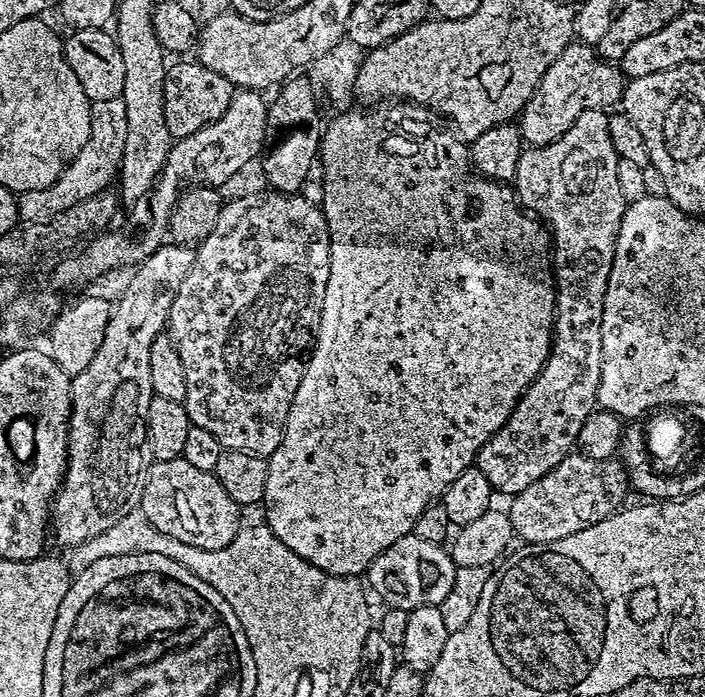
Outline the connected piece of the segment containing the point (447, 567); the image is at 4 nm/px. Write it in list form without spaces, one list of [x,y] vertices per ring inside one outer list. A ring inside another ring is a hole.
[[[409,534],[396,540],[386,553],[381,553],[376,557],[373,561],[373,569],[378,570],[378,579],[375,580],[374,584],[391,605],[390,607],[407,612],[415,608],[439,607],[443,604],[455,586],[458,573],[451,553],[443,545],[422,539],[415,534]]]

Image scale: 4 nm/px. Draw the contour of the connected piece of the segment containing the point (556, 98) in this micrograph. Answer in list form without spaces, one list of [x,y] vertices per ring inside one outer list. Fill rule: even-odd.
[[[573,42],[538,82],[534,94],[525,101],[518,117],[518,127],[523,143],[543,146],[562,138],[570,126],[587,108],[604,108],[621,99],[626,87],[626,77],[615,63],[603,59],[591,44]]]

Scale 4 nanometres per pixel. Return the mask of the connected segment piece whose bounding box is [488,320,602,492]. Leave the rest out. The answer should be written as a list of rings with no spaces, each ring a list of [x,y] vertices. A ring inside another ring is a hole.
[[[553,320],[552,346],[548,353],[548,361],[532,379],[526,391],[520,395],[519,402],[512,408],[505,424],[488,439],[492,444],[492,456],[500,456],[498,460],[510,462],[510,482],[502,484],[504,488],[517,488],[520,492],[526,490],[526,486],[545,476],[576,448],[576,439],[582,430],[582,422],[586,422],[586,418],[597,407],[596,395],[600,389],[601,374],[602,324],[582,324],[580,320],[572,326]]]

